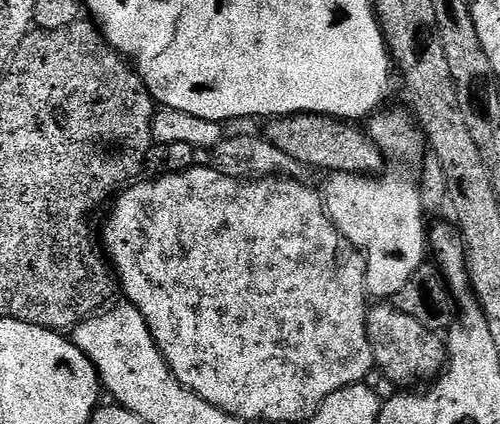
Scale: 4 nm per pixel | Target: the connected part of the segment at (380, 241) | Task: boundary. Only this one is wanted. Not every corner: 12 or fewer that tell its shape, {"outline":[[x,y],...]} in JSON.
{"outline":[[374,114],[380,177],[345,177],[327,211],[363,249],[365,289],[389,301],[427,259],[423,136]]}

